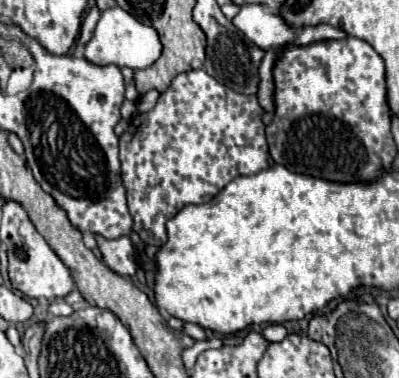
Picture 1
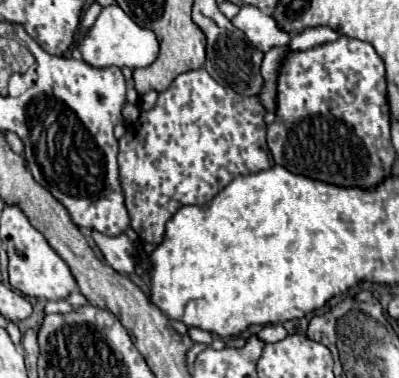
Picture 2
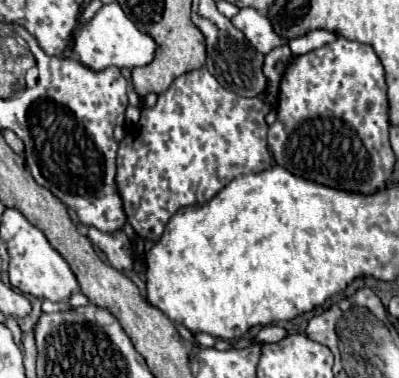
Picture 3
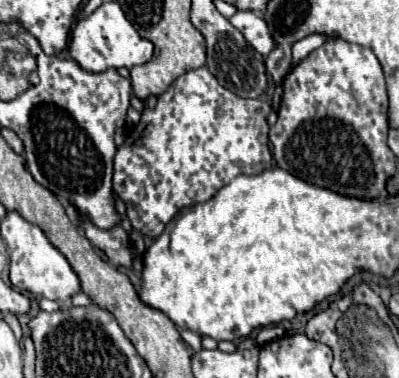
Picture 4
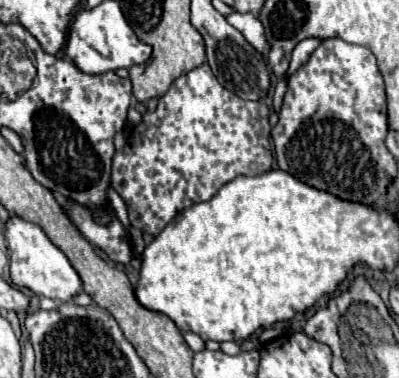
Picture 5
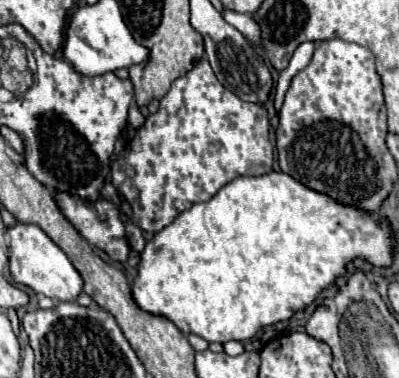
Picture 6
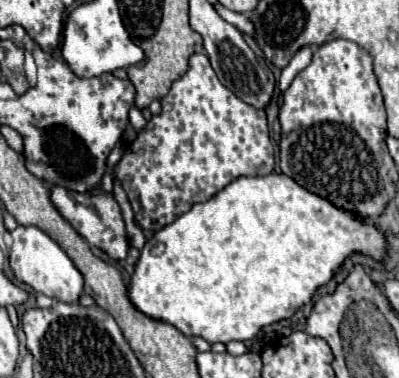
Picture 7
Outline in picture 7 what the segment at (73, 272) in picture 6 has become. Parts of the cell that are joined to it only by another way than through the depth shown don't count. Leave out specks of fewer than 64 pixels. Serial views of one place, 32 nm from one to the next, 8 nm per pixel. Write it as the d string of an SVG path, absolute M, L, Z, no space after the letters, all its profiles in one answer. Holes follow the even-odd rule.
M18 226L12 232L12 248L10 248L10 266L14 270L14 276L32 286L36 292L42 292L50 298L56 298L66 304L78 302L82 290L84 290L84 276L74 266L74 262L66 256L66 252L40 228L36 226Z

